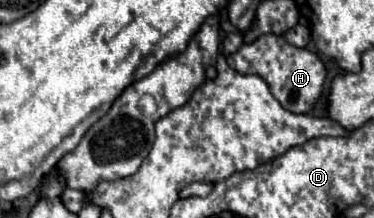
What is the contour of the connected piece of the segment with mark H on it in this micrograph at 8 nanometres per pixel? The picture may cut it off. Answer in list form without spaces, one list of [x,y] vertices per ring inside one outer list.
[[[273,33],[261,35],[249,45],[243,43],[235,53],[227,55],[227,63],[239,73],[261,75],[267,81],[275,99],[291,113],[307,113],[313,107],[323,91],[323,81],[327,75],[321,59],[315,53],[289,45],[287,41],[283,41],[281,35]]]

